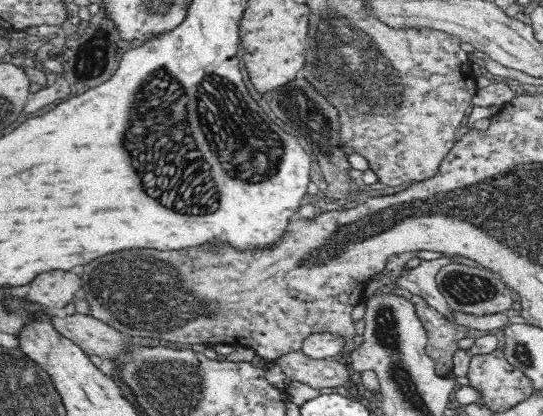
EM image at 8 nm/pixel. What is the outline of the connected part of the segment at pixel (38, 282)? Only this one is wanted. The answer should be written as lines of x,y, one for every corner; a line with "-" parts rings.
51,271
39,275
26,295
47,308
65,307
74,298
76,291
82,288
81,276
71,271

